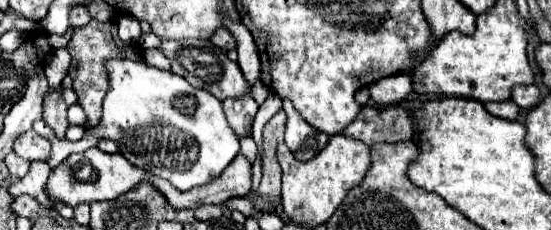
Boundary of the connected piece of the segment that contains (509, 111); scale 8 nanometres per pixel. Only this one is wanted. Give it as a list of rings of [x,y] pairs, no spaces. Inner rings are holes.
[[[502,101],[502,103],[484,103],[484,107],[496,115],[496,117],[502,117],[502,119],[516,119],[518,113],[520,113],[520,107],[516,107],[516,103],[512,101]]]

